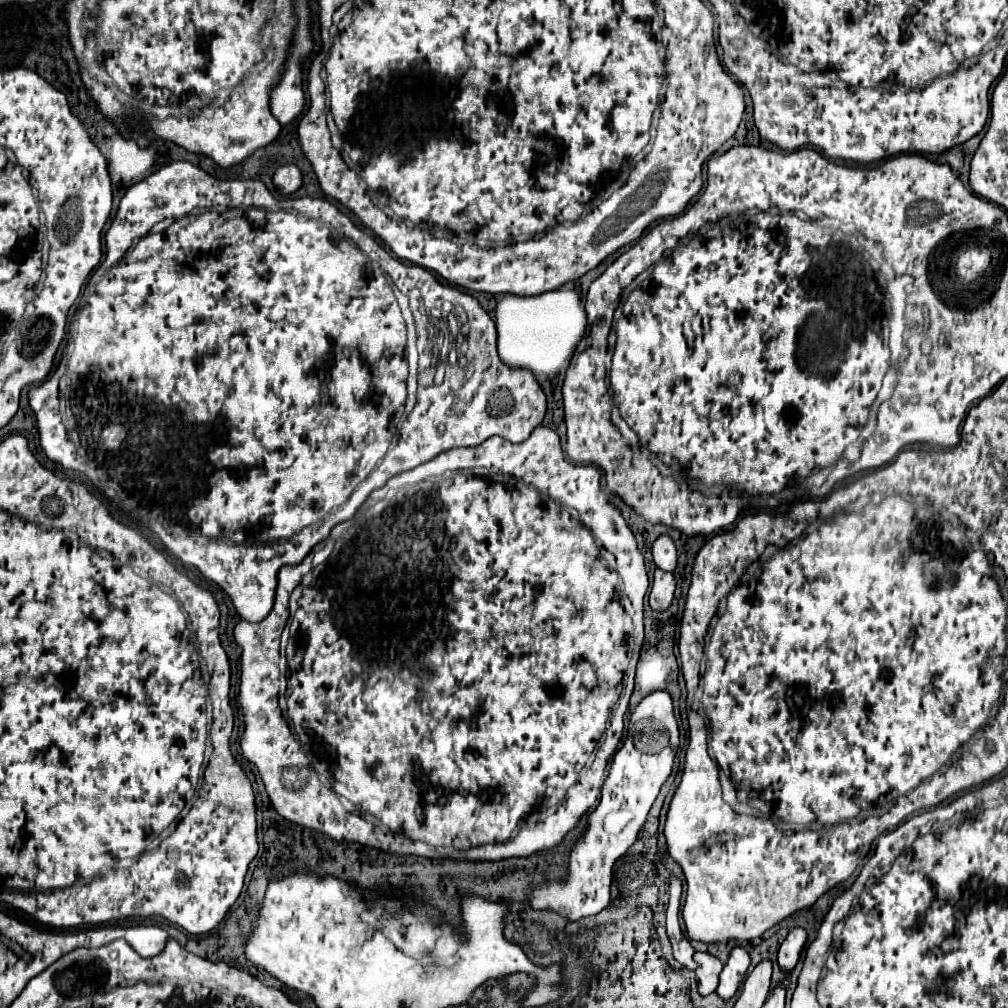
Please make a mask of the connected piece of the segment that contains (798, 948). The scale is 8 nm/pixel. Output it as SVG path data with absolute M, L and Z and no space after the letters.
M802 927L790 929L788 937L784 939L784 943L778 949L778 963L784 971L794 969L794 965L800 959L800 953L804 949L804 943L806 943L806 931Z

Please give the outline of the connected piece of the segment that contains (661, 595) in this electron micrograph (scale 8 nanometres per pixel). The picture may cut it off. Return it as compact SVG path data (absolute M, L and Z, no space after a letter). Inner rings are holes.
M656 569L652 589L650 589L650 597L648 597L650 607L654 611L666 611L674 599L674 589L676 589L674 575L666 573L662 569Z

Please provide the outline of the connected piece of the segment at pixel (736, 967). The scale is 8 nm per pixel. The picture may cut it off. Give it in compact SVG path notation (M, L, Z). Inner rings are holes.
M734 947L730 951L730 957L728 957L724 969L720 971L720 977L718 977L718 989L716 989L716 993L722 999L734 997L734 993L738 991L738 987L740 987L744 975L746 975L748 965L750 965L748 951L742 949L742 947Z

